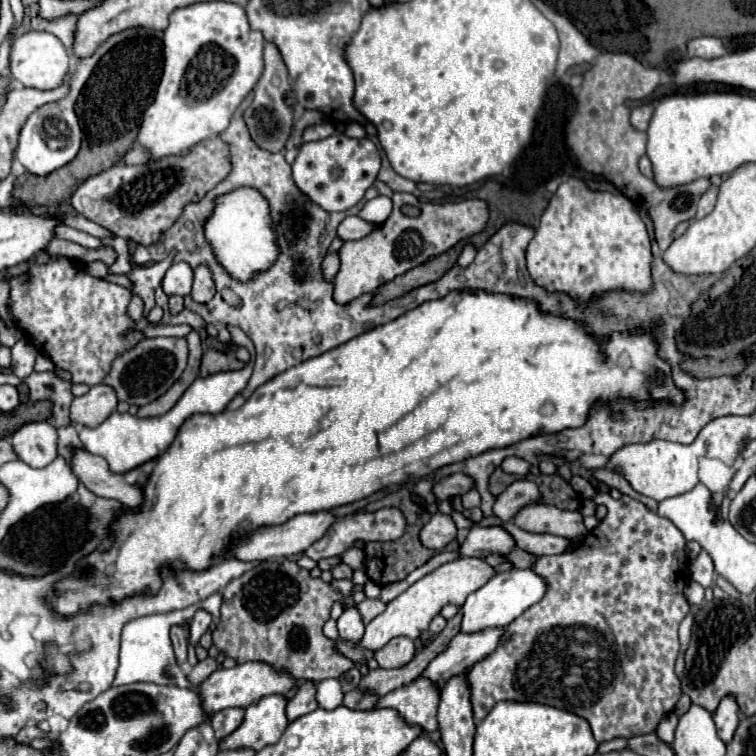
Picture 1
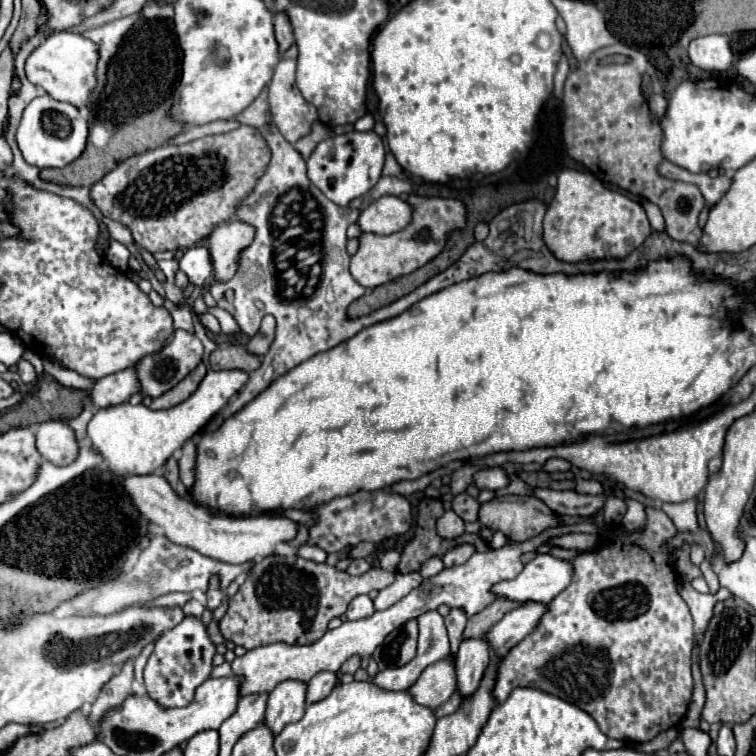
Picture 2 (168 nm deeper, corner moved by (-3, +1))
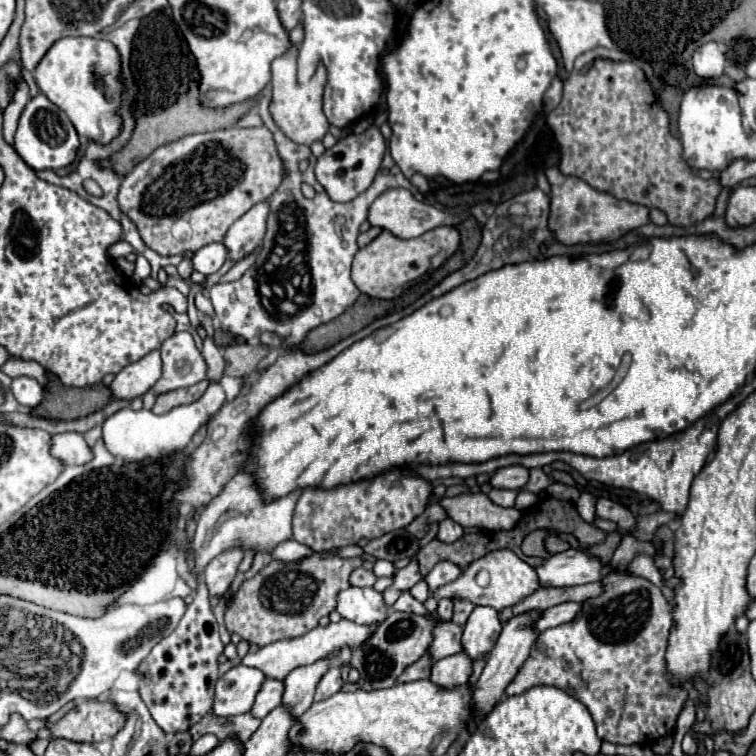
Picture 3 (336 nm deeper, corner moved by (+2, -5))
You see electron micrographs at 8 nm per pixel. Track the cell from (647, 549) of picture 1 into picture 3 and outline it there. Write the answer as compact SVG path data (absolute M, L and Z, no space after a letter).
M610 570L610 572L602 574L600 584L602 584L602 594L596 596L596 598L584 600L584 602L580 604L580 612L576 614L576 618L574 618L572 622L566 622L566 624L562 624L562 626L556 626L556 628L550 628L550 630L544 630L544 632L538 634L536 642L532 644L530 656L526 658L526 662L522 664L522 668L518 670L518 674L514 676L514 680L508 684L504 696L516 696L516 694L522 694L524 690L528 690L528 688L532 688L532 686L542 686L542 684L546 684L546 686L556 686L556 688L564 690L566 694L574 696L576 700L580 700L580 702L588 708L588 712L590 712L590 716L592 716L592 720L594 720L594 724L596 724L596 728L598 728L598 736L600 736L602 740L612 742L612 744L650 744L650 742L656 742L656 740L660 740L660 738L664 738L664 736L668 736L668 734L674 732L678 714L682 712L682 706L684 706L684 702L688 700L688 690L692 688L692 686L674 686L674 684L670 682L670 674L668 674L668 668L666 668L666 658L664 658L664 654L666 654L666 648L668 648L668 636L670 636L672 628L674 628L672 606L668 604L668 600L664 598L664 594L662 594L662 590L660 590L658 586L654 586L650 580L646 580L646 578L642 578L642 576L634 576L634 574L630 574L630 572Z

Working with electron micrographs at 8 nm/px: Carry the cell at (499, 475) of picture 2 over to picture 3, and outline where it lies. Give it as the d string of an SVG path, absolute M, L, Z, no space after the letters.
M506 466L498 468L490 476L490 486L492 488L506 488L506 490L520 490L528 482L528 470L524 466Z

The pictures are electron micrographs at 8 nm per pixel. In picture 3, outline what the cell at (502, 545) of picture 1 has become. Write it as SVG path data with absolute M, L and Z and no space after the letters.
M438 562L438 564L428 572L428 576L426 576L424 580L428 582L430 590L436 590L438 586L444 586L444 584L456 580L460 572L462 572L460 566L454 564L454 562Z

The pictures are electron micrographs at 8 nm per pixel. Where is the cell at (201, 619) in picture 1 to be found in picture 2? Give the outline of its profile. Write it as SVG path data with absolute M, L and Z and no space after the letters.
M211 576L211 584L207 590L207 608L215 610L221 604L223 598L223 590L219 588L219 576Z

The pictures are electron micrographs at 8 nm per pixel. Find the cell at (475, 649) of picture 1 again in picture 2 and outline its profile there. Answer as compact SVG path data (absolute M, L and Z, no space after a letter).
M525 604L513 612L509 612L503 620L499 620L483 638L491 646L491 654L505 656L515 644L519 644L527 634L531 634L539 620L547 612L547 604Z

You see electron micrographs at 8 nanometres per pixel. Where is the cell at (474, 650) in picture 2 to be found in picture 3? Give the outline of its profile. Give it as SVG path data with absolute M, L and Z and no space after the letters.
M476 606L464 626L462 650L472 660L484 658L496 644L500 630L502 624L498 622L498 612L490 610L488 606Z

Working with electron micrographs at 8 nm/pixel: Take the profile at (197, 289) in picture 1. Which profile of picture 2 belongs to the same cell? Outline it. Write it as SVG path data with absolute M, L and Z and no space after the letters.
M231 220L229 224L217 226L209 236L209 250L213 256L213 278L217 282L227 282L237 272L239 252L251 244L255 238L255 228L243 220Z

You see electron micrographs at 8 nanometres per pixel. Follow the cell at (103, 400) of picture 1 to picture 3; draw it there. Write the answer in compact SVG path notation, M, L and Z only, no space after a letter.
M150 352L138 362L128 364L122 372L118 372L110 384L110 392L114 400L132 400L148 392L156 380L160 378L160 352Z

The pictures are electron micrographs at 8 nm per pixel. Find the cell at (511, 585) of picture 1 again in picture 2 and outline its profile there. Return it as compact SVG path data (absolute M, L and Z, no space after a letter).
M539 554L535 560L525 564L517 578L495 584L493 592L509 600L533 600L549 604L571 584L571 576L573 572L569 560L561 560L551 554Z

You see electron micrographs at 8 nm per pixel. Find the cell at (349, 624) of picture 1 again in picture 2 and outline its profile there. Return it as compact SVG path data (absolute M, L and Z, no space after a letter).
M361 594L361 596L355 596L347 608L347 618L349 620L359 620L359 618L367 618L375 612L375 606L373 606L373 600L367 596L367 594Z

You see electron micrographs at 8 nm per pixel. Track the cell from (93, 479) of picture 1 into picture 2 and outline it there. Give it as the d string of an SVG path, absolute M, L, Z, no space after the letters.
M149 474L149 476L127 476L121 478L123 488L131 494L133 504L137 510L143 514L145 520L151 524L163 528L165 536L181 546L189 546L199 550L205 556L217 558L221 562L231 562L231 564L243 564L251 562L255 558L265 558L275 554L275 546L279 542L287 542L295 536L297 524L287 518L277 518L277 516L255 516L255 518L245 518L245 516L221 516L209 512L203 504L193 502L189 496L177 494L169 482L159 476L159 474Z

